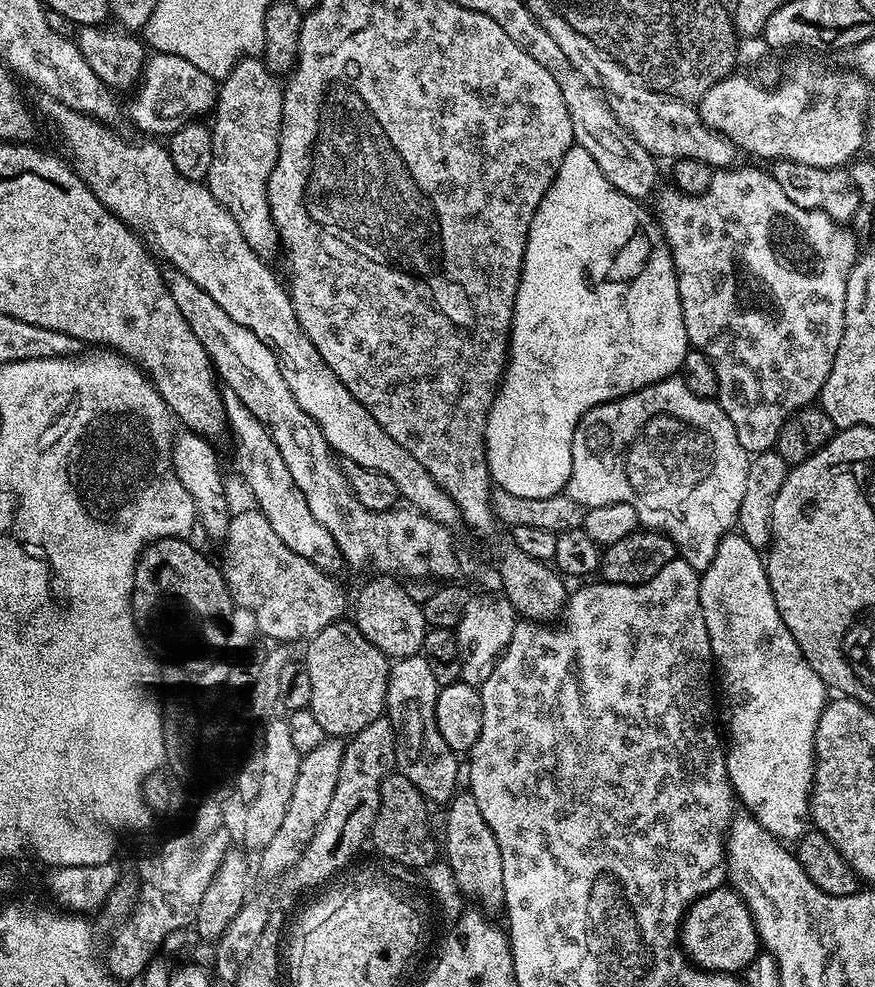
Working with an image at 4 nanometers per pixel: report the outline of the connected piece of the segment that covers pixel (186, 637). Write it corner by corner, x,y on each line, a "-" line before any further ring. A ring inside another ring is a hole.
167,536
144,547
136,562
132,583
132,617
143,635
164,652
180,660
200,660
215,652
225,651
228,643
228,619
234,607
232,591
224,580
223,571
216,568
187,539

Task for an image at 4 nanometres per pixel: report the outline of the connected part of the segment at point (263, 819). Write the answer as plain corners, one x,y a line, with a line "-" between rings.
287,719
272,720
264,728
262,743
265,750
262,786
254,800
244,808
244,844
245,849
259,850
269,845
274,833
282,827
286,809
290,807
290,798
294,794
294,781
298,779
298,766
301,753
294,747

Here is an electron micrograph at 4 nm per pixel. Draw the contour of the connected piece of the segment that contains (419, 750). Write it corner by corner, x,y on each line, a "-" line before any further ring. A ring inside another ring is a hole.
422,654
402,657
397,659
388,670
388,689
386,690
386,709
387,719
392,721
396,728
396,768
406,778
410,778
410,782
414,782
414,786
418,786
418,790
424,795
425,800
433,805
447,805
452,800
454,793
457,791
456,779
461,779
462,764
459,764
457,753
446,744
446,739
439,733
436,725
435,706
436,696
439,695
441,685
437,684
434,678
434,670
430,670
430,662

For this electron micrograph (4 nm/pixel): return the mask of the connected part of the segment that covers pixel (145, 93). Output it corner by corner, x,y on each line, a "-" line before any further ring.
158,52
145,59
144,75
140,77
134,95
136,97
132,100
133,122
144,131
141,133
152,138
164,138
188,123
190,118
207,117
215,109
218,81
210,74
198,70
194,62
186,62
186,58

